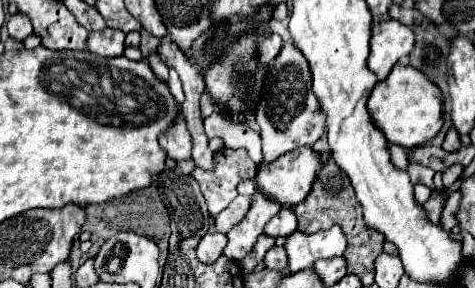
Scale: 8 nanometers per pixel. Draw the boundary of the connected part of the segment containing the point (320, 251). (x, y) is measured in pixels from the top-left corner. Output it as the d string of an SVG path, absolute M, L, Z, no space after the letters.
M339 226L329 230L321 230L315 234L293 232L285 240L285 250L289 258L289 272L299 272L303 268L311 268L311 264L319 258L335 258L343 256L347 240Z

